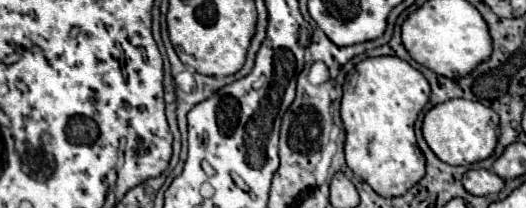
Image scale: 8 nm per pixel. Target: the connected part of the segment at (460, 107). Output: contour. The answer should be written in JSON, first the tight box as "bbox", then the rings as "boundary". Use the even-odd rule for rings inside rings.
{"bbox":[422,99,498,165],"boundary":[[[450,99],[446,103],[432,107],[424,115],[422,133],[428,147],[440,161],[452,165],[472,165],[492,155],[496,147],[496,127],[498,127],[498,115],[490,107],[478,101]]]}

